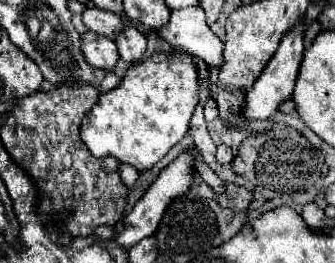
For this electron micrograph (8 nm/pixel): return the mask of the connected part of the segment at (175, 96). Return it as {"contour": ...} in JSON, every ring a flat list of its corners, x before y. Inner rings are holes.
{"contour":[[156,52,132,64,114,90,100,94,82,122,82,140,96,158,114,156,138,170,148,170,188,134,190,118,200,102,198,88,198,70,190,54]]}

